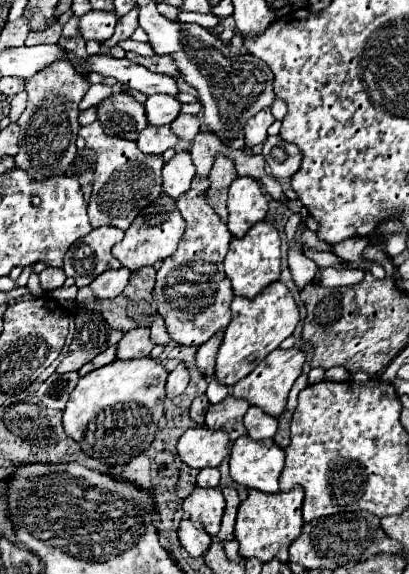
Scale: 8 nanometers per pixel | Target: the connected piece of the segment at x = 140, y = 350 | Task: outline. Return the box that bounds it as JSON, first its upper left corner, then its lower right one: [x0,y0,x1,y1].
[117,328,155,360]

